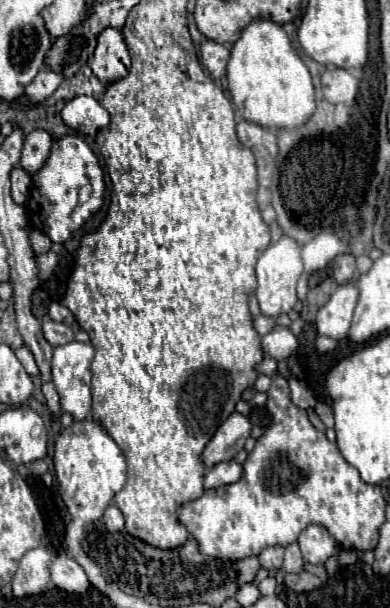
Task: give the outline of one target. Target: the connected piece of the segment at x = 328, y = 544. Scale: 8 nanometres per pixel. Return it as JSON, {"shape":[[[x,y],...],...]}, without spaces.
{"shape":[[[316,524],[302,530],[298,538],[298,546],[302,550],[304,562],[308,564],[324,564],[336,552],[334,538],[326,532],[326,528]]]}

